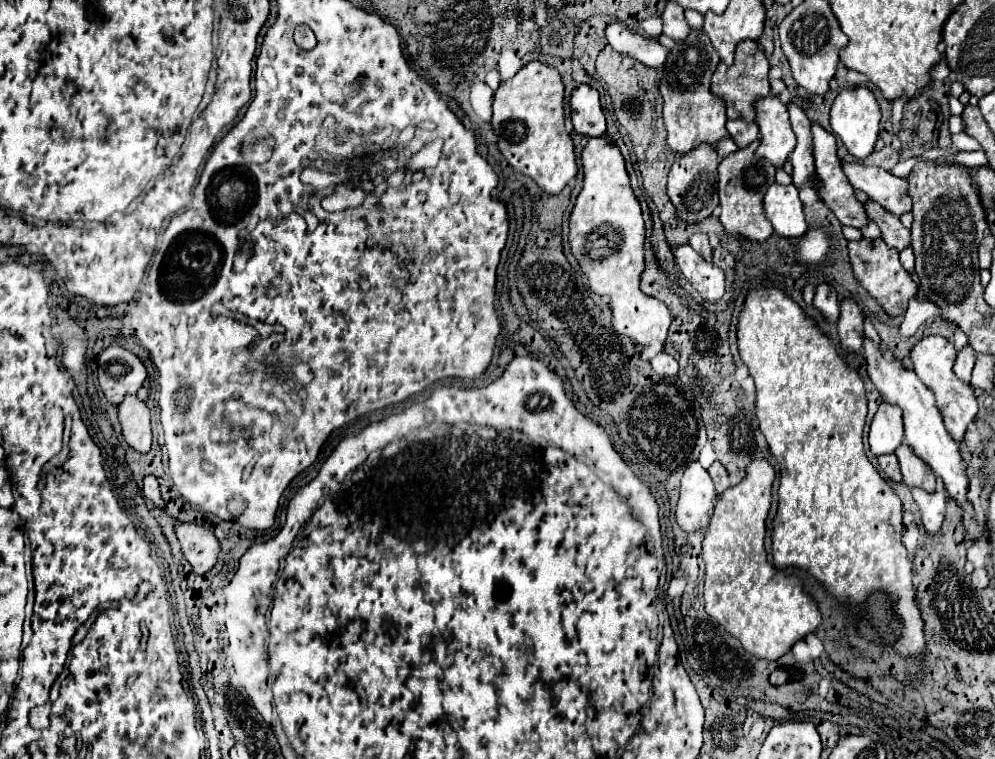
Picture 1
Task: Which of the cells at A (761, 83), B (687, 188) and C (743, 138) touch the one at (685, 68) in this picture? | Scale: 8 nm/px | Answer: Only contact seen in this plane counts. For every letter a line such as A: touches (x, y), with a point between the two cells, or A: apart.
A: touches (716, 94)
B: touches (696, 146)
C: touches (726, 128)

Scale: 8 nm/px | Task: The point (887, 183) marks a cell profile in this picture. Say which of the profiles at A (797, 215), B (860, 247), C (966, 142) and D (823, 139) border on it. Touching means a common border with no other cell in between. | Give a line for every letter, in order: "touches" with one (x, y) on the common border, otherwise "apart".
A: apart
B: apart
C: apart
D: touches (846, 176)

